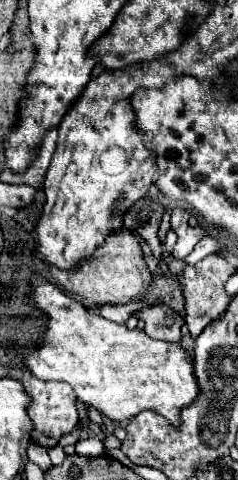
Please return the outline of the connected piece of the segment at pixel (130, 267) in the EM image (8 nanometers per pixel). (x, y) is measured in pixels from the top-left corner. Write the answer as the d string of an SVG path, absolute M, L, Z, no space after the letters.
M120 229L118 233L110 235L90 259L84 259L82 265L74 267L74 271L62 271L56 267L50 267L50 275L56 285L60 285L66 291L72 291L90 303L96 305L120 305L120 303L130 303L130 301L140 301L144 299L146 287L152 283L152 273L142 257L142 249L138 243L138 237L132 231Z

